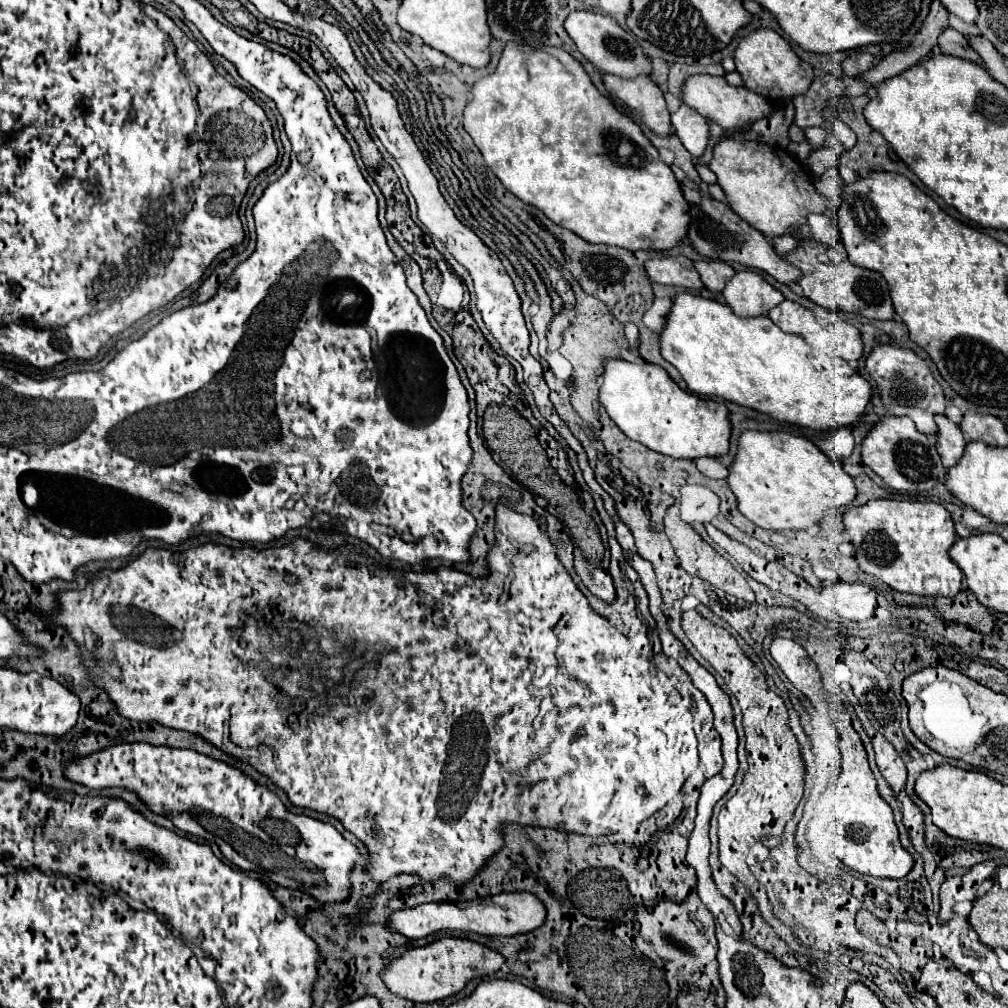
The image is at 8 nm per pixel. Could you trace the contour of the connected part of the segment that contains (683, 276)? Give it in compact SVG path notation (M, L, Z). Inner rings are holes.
M664 257L664 259L650 259L644 263L646 273L652 281L658 281L662 285L672 287L684 287L684 289L704 289L704 283L694 269L694 263L684 257L684 269L680 257Z

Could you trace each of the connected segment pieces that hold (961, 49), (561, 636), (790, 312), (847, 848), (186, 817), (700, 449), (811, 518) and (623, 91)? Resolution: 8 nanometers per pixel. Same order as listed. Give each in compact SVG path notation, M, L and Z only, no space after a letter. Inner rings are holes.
M946 29L946 31L940 35L938 43L940 43L942 53L954 55L954 57L960 57L960 59L966 59L966 61L972 61L972 63L984 67L982 57L970 47L970 41L968 41L962 33L958 33L958 31L954 31L954 29Z
M498 503L498 505L496 505L494 537L496 537L496 545L494 545L494 547L488 551L488 555L486 555L486 559L488 559L488 561L486 561L486 563L488 563L488 575L486 575L486 577L478 577L478 579L474 579L474 577L466 577L466 573L456 571L456 569L446 569L446 567L440 567L440 569L434 569L434 571L424 569L424 571L418 571L418 573L416 573L416 571L398 571L398 569L390 569L390 571L386 571L384 575L374 575L374 573L372 573L368 567L364 567L364 565L356 565L356 567L338 565L338 561L336 561L336 559L338 559L338 549L320 549L320 547L316 547L312 541L302 539L302 537L292 539L290 545L268 547L268 549L262 549L262 551L256 551L256 549L252 549L252 547L226 547L226 545L216 545L216 543L204 543L204 545L198 545L198 547L194 547L194 549L188 549L186 553L182 553L180 559L176 559L174 553L170 553L170 551L166 551L166 549L146 549L146 551L140 553L134 561L130 561L128 565L124 565L124 567L118 569L118 571L104 569L104 571L98 573L98 575L86 585L86 589L82 589L82 591L60 591L60 593L56 595L56 603L58 603L56 613L48 613L48 617L44 617L44 621L46 621L48 625L64 627L66 633L78 643L80 651L84 651L82 655L84 655L84 663L88 665L88 671L90 671L90 681L108 693L108 697L112 699L112 703L116 705L116 709L118 709L120 715L124 715L124 717L128 717L128 719L134 719L134 721L156 721L156 723L160 723L160 725L164 725L164 727L182 729L182 731L188 731L188 733L200 735L202 739L206 739L206 741L212 743L214 747L222 749L224 753L232 755L232 757L236 757L236 759L240 759L240 761L246 761L246 763L252 765L258 773L266 775L276 787L280 787L282 791L286 791L286 795L288 795L288 799L290 799L292 805L296 805L296 807L306 807L306 809L314 809L314 811L320 811L320 813L326 813L326 815L338 819L338 821L344 825L346 831L354 833L354 835L366 845L366 849L368 849L368 861L366 861L366 865L364 865L364 871L372 877L372 881L374 881L376 885L380 885L380 883L384 883L384 881L388 881L388 879L392 879L392 877L396 877L396 875L400 875L400 873L418 875L424 883L434 883L434 881L440 879L440 877L450 877L454 885L466 885L466 883L470 883L474 877L478 877L480 869L482 869L482 867L484 867L484 865L486 865L486 863L488 863L488 861L490 861L490 859L492 859L492 857L504 847L504 827L506 827L506 825L518 823L518 825L524 825L524 827L526 827L526 825L532 825L532 827L548 827L548 829L558 829L558 831L566 831L566 833L578 833L578 835L590 835L592 837L608 836L613 833L622 832L620 829L624 829L626 825L633 825L632 827L636 829L636 827L639 828L644 819L648 819L650 815L654 815L656 811L660 811L660 809L662 809L662 807L664 807L664 805L666 805L666 803L668 803L668 801L670 801L670 799L682 789L682 785L684 785L684 781L688 779L688 775L698 767L698 749L696 749L696 747L698 747L698 741L696 741L696 733L694 733L694 729L692 729L692 725L694 725L694 723L692 723L692 713L690 713L690 709L684 705L680 693L674 689L674 685L670 683L670 679L668 679L662 671L656 669L656 665L654 665L650 659L642 657L642 655L630 645L630 641L626 639L626 635L624 635L620 629L616 629L606 617L602 617L600 613L596 613L596 611L590 607L586 595L576 587L576 583L572 581L570 573L568 573L568 571L564 569L564 565L560 563L560 559L558 559L558 555L556 555L556 547L554 547L552 541L546 537L546 533L542 533L542 529L540 529L538 523L534 521L534 517L530 517L530 515L522 515L522 513L516 513L516 511L508 509L506 505ZM272 601L274 601L274 607L270 609L268 603L272 603ZM248 613L254 615L254 617L262 617L262 615L264 615L264 619L266 619L268 623L272 623L272 625L282 623L282 621L296 619L296 621L302 623L300 629L306 629L308 633L316 633L318 627L322 625L322 627L328 627L332 633L340 635L344 641L348 641L348 645L350 645L350 639L352 639L352 645L354 645L356 649L364 649L366 653L368 653L368 651L370 651L370 653L380 653L382 657L376 659L378 665L380 665L378 671L376 671L376 661L372 661L372 663L362 661L362 667L358 667L358 669L354 671L354 679L352 679L354 689L352 689L352 691L348 693L348 697L344 699L346 705L350 705L350 707L354 709L363 708L364 711L345 720L344 723L338 723L338 721L330 715L330 711L324 711L324 709L316 709L316 713L312 713L314 705L308 705L308 701L312 701L312 697L316 697L314 693L312 693L308 699L290 699L288 695L280 695L280 693L276 691L274 683L268 681L268 679L282 679L282 677L288 677L288 673L284 673L284 669L270 665L266 659L260 661L260 663L242 663L242 657L244 657L244 645L238 643L238 637L234 635L232 629L234 629L236 625L240 625ZM536 653L544 653L544 657L548 657L548 661L544 661L544 669L546 669L544 673L542 673L542 667L540 667L540 671L538 671L538 665L536 665L536 661L534 661ZM408 657L410 657L410 663L412 663L412 677L410 677L410 679L408 679ZM550 679L556 681L556 709L544 715L544 727L542 727L542 729L536 729L535 734L533 735L532 729L534 729L534 727L532 724L534 719L539 715L541 700L545 696L550 695L550 689L548 688ZM518 703L522 705L522 709L516 707ZM292 713L294 713L296 721L298 721L296 727L290 727L290 725L286 723L286 717L292 717ZM462 765L476 765L476 767L472 769L472 773L468 773L468 775L472 775L472 777L468 777L468 785L466 785L466 789L462 789Z
M786 299L780 305L776 305L768 317L784 333L792 333L792 335L800 335L800 337L806 337L818 329L818 321L810 309L802 307L800 303L786 301Z
M866 751L864 759L856 759L856 771L856 781L844 783L838 777L836 785L826 791L808 825L808 837L814 837L814 845L828 847L830 853L858 873L882 879L902 879L914 867L914 859L900 843L892 807L878 793Z
M138 741L100 749L86 757L74 757L66 763L64 777L88 789L120 787L134 791L152 813L168 817L180 831L202 837L206 841L214 841L220 847L222 855L242 871L266 875L276 885L310 893L318 901L346 901L350 895L348 877L352 863L358 859L358 849L350 841L346 841L332 825L288 811L270 789L254 783L250 777L222 761L216 761L192 749L156 747Z
M608 359L600 385L600 403L626 437L662 455L720 457L730 447L730 413L724 403L708 401L680 389L670 375L652 363Z
M744 431L740 437L740 447L734 463L730 465L728 485L732 493L738 497L738 511L748 517L754 525L770 529L770 531L788 531L788 529L808 529L816 525L826 511L840 509L856 499L854 479L844 471L840 461L824 455L812 441L782 433L782 431Z
M604 75L604 85L608 93L618 97L630 111L634 111L652 133L660 137L668 137L672 133L664 93L650 77L620 79L616 75Z

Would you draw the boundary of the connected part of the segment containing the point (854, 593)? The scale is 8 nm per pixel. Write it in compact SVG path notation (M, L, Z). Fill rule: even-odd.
M836 581L832 587L822 591L822 601L844 619L864 621L874 615L876 591L864 583Z

